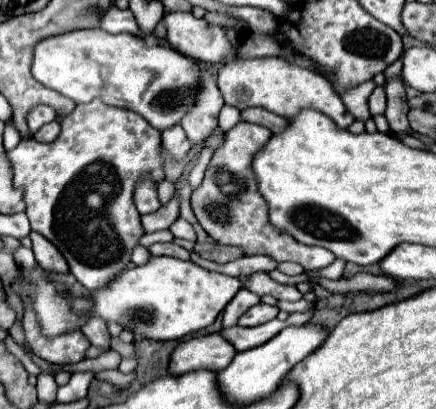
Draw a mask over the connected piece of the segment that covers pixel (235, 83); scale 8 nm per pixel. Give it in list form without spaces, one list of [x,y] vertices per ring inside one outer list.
[[[237,58],[233,62],[227,62],[219,70],[217,84],[219,84],[219,90],[223,92],[225,104],[231,104],[239,110],[261,106],[283,118],[291,118],[301,108],[315,108],[319,112],[325,112],[339,128],[347,128],[355,120],[347,112],[345,104],[335,94],[333,86],[325,76],[321,76],[315,70],[301,68],[297,64],[287,64],[285,58],[251,58],[251,60]]]

